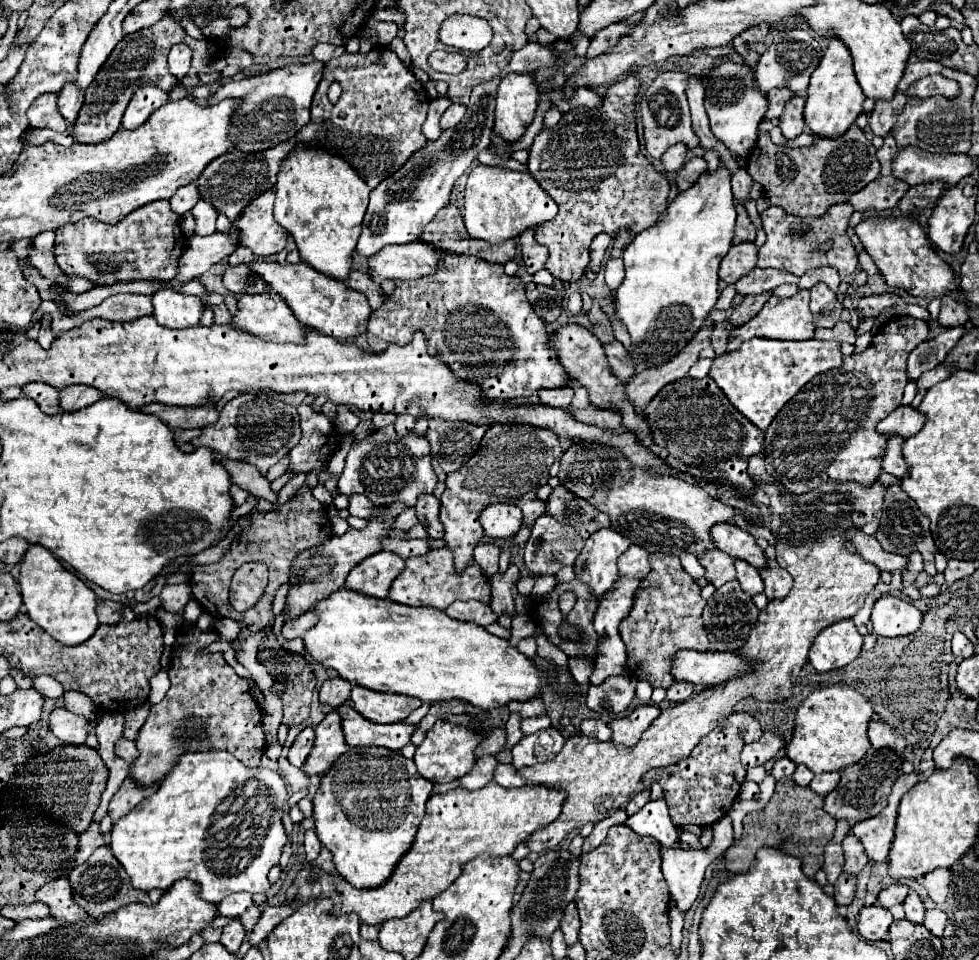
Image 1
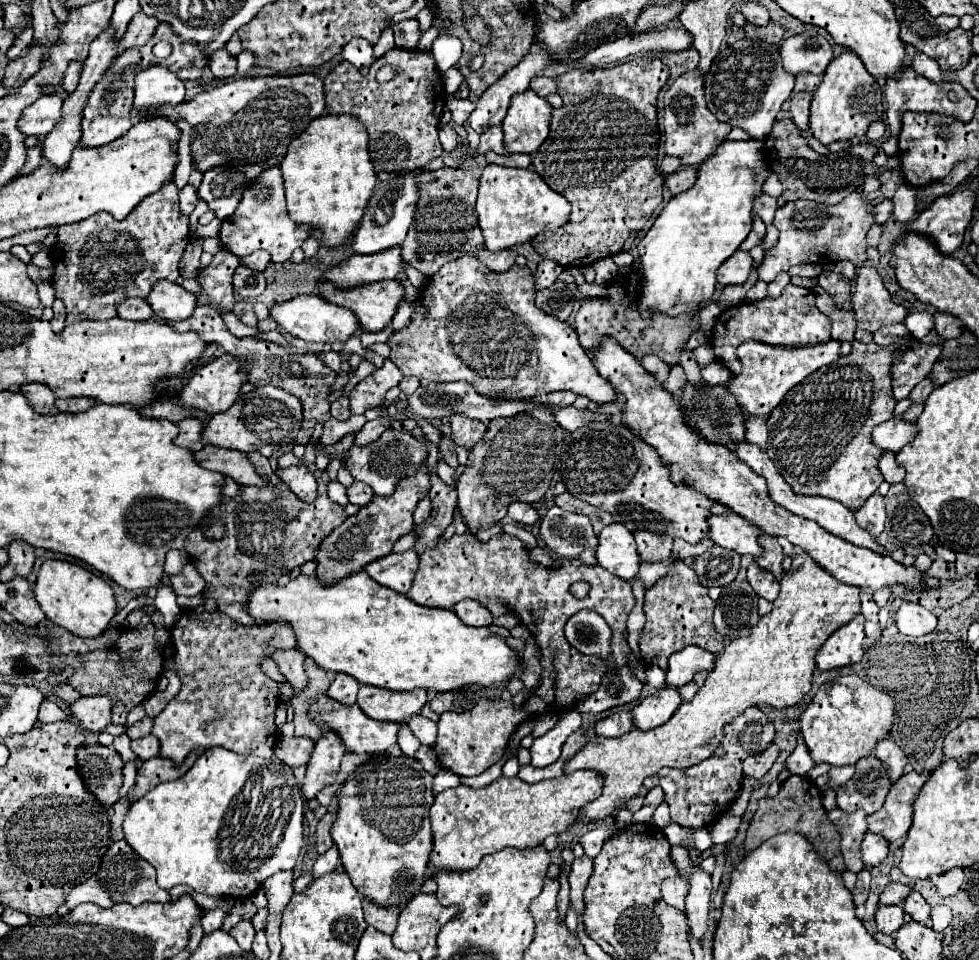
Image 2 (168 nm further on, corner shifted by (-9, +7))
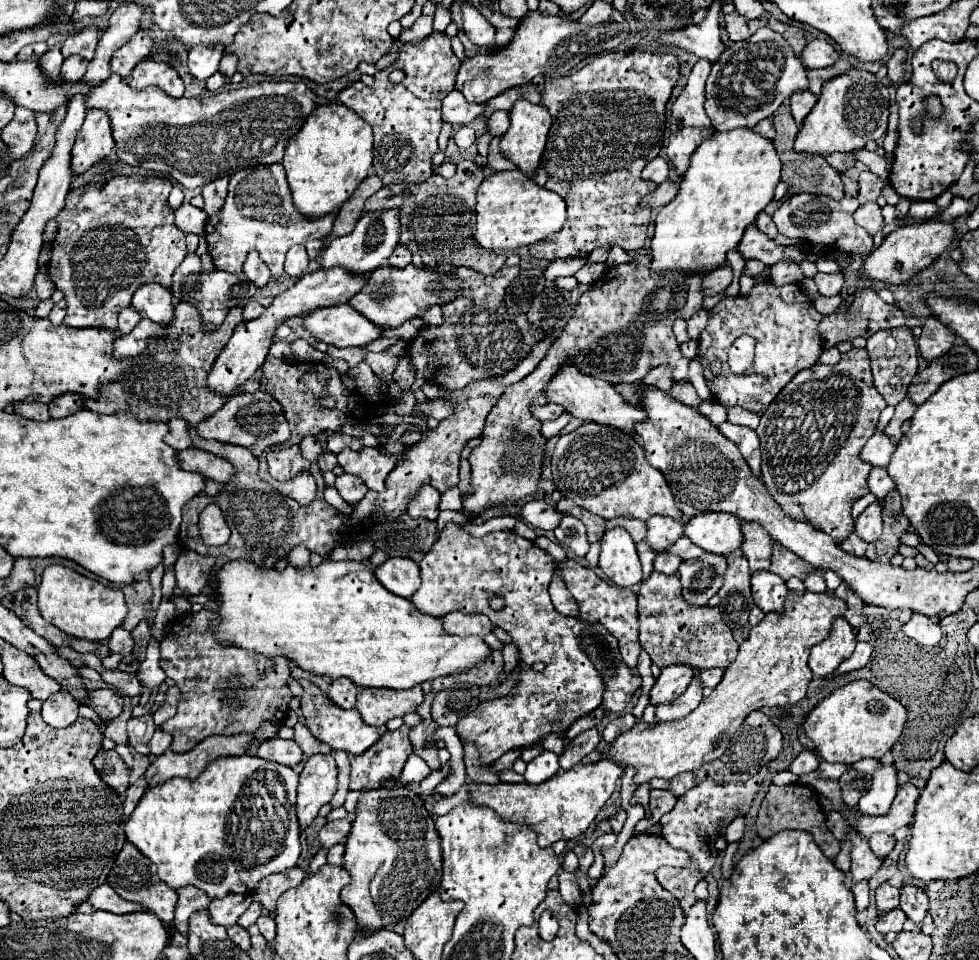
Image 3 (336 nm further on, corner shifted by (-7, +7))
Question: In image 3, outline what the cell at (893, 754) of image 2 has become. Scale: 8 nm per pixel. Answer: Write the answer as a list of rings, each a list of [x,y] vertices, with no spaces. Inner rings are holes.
[[[881,763],[873,773],[871,791],[859,801],[859,811],[867,815],[885,815],[893,803],[897,791],[897,767],[893,763]]]

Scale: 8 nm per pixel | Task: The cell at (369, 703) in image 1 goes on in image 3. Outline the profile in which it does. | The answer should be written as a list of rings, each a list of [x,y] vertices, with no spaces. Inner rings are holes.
[[[421,687],[407,691],[395,689],[361,689],[357,695],[357,711],[367,725],[385,725],[393,717],[403,717],[423,703]]]

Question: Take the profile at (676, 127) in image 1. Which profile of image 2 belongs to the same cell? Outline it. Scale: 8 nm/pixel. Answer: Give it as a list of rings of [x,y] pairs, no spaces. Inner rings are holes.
[[[693,69],[685,75],[681,75],[663,97],[665,103],[665,153],[679,157],[681,165],[695,167],[701,165],[709,155],[713,155],[713,149],[727,139],[731,125],[717,121],[717,117],[707,109],[705,97],[703,97],[703,75],[699,69]]]

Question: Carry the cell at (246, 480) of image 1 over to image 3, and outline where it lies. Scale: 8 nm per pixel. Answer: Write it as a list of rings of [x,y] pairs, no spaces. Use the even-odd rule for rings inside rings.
[[[195,447],[179,451],[177,459],[185,471],[203,473],[207,479],[213,479],[219,483],[229,483],[233,477],[233,465],[227,459],[201,451],[201,449],[195,449]]]

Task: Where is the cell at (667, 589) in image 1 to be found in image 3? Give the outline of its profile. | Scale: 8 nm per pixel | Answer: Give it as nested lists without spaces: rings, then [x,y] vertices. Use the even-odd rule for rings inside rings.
[[[653,571],[647,581],[643,581],[639,593],[639,641],[649,653],[657,667],[667,667],[671,663],[689,663],[697,671],[709,667],[729,667],[735,661],[739,643],[733,639],[731,631],[715,629],[721,625],[719,607],[695,607],[681,597],[681,581],[677,575],[663,575]]]

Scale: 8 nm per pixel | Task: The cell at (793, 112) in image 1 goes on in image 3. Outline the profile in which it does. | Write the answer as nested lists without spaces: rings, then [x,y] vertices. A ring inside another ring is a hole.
[[[797,91],[791,95],[791,113],[797,125],[803,123],[803,119],[807,117],[807,113],[813,109],[815,103],[817,103],[817,95],[809,91]]]

